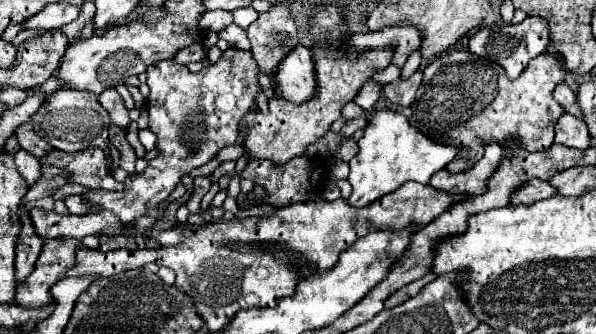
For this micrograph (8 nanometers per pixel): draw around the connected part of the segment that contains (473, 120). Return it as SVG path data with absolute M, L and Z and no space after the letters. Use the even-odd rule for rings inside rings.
M448 51L424 69L416 101L410 105L410 125L434 141L452 143L460 149L460 155L446 167L452 173L464 171L488 143L504 145L520 137L528 151L546 151L554 141L556 121L566 113L552 97L554 87L564 83L566 75L562 61L552 53L538 55L520 77L512 81L494 61L476 57L470 51Z

